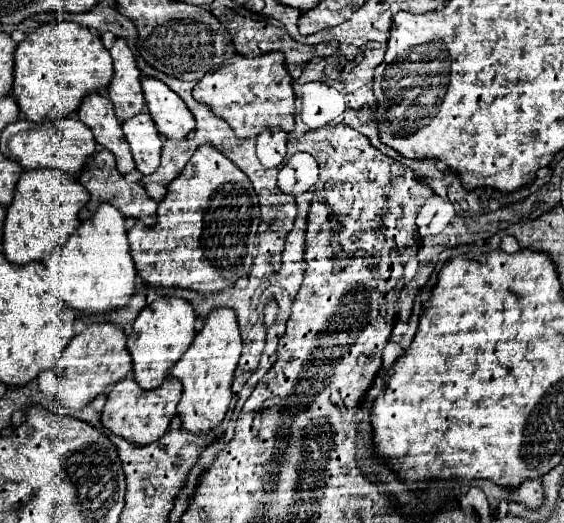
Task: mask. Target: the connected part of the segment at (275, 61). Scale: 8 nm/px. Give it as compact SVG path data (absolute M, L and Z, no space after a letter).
M267 53L253 59L235 55L231 63L223 63L221 69L217 67L215 71L209 71L193 87L193 99L207 105L217 117L221 117L239 139L257 137L265 129L291 133L295 127L293 79L283 65L281 53Z

